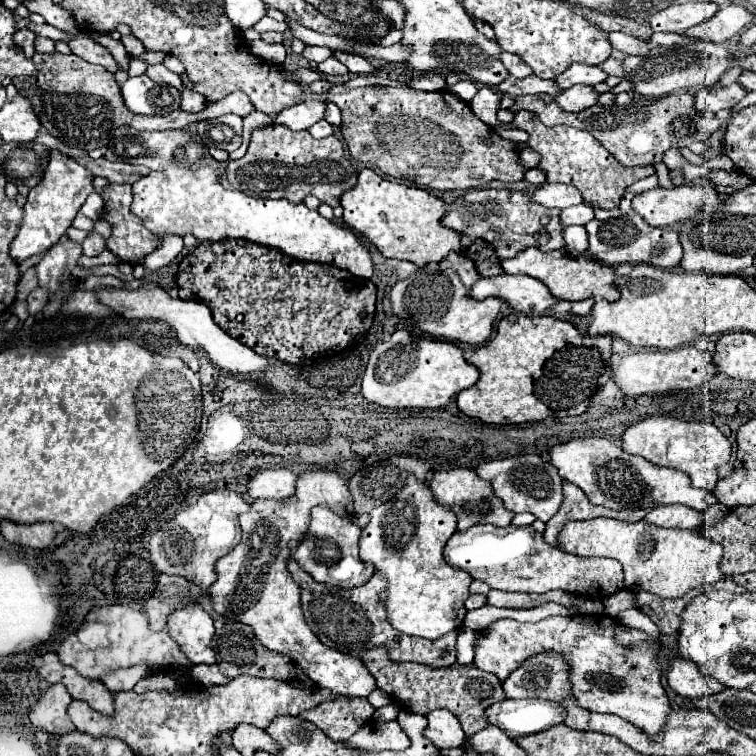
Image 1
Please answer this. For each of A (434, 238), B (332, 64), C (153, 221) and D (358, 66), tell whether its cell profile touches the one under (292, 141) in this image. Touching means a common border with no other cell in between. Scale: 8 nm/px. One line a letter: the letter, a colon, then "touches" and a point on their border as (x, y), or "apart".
A: touches (350, 188)
B: apart
C: touches (263, 197)
D: apart

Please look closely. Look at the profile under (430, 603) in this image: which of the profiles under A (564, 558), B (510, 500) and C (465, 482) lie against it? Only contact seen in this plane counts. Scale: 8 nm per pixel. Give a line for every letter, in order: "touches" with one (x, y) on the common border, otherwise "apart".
A: touches (451, 564)
B: apart
C: touches (443, 503)

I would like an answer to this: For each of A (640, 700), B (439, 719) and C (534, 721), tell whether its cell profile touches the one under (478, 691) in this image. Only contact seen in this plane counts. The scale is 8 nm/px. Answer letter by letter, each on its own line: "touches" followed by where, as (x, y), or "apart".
A: touches (488, 672)
B: touches (454, 714)
C: touches (483, 716)

